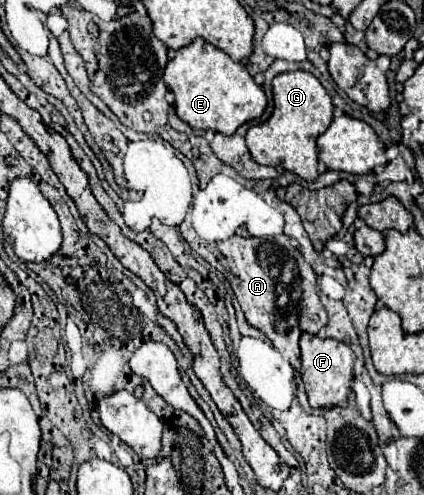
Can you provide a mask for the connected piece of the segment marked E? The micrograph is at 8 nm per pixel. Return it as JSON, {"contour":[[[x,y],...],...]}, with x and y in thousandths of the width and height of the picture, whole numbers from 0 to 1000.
{"contour":[[[460,79],[450,91],[413,103],[413,115],[389,131],[384,164],[413,192],[417,236],[446,248],[455,261],[498,261],[545,273],[578,244],[616,236],[630,216],[620,180],[597,164],[578,131],[554,127],[531,103],[479,79]]]}

